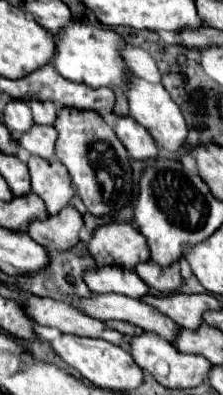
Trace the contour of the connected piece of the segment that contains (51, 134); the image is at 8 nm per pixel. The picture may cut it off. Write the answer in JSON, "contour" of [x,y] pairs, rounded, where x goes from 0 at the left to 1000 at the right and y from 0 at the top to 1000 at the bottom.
{"contour":[[[148,316],[121,337],[85,347],[85,367],[103,377],[202,403],[229,403],[247,382],[247,357],[256,357],[256,332],[229,316]]]}

